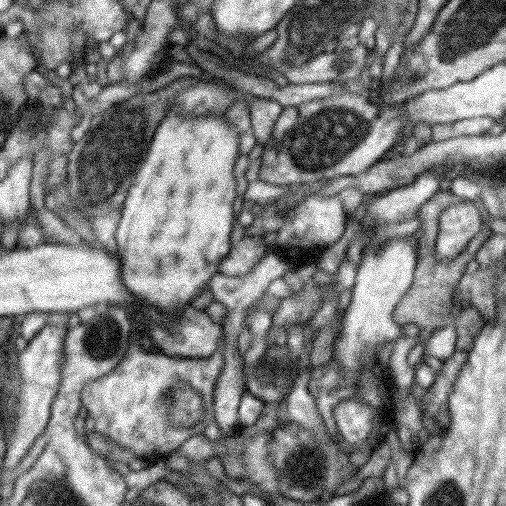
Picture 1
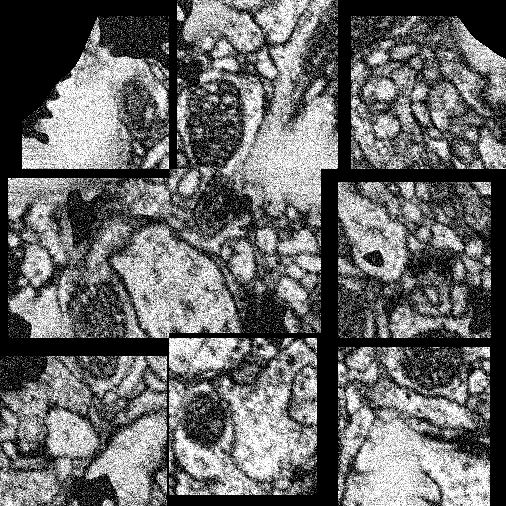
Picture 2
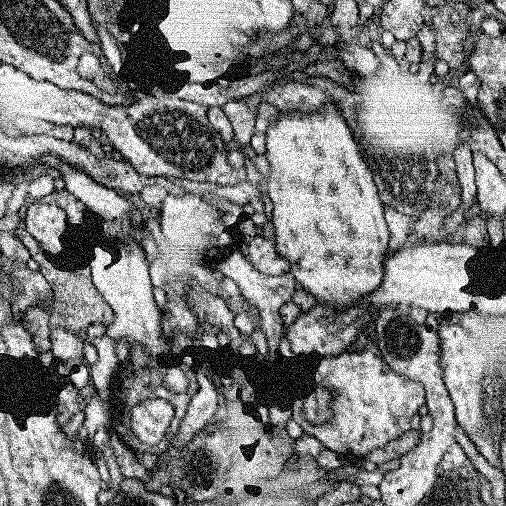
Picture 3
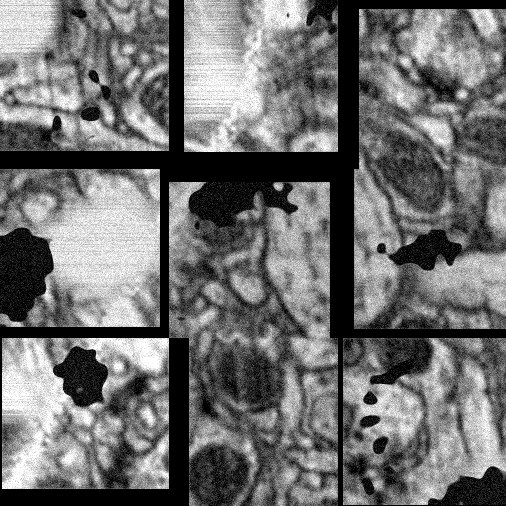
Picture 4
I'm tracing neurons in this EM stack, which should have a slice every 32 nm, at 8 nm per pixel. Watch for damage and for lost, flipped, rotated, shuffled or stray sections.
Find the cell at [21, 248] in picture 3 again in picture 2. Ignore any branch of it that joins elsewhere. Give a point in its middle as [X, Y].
[445, 102]

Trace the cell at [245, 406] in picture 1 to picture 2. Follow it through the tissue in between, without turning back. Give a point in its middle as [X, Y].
[360, 360]

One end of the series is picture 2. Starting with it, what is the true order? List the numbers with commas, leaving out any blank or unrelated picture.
2, 4, 1, 3

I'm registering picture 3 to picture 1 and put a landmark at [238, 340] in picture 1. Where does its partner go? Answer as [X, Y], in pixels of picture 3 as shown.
[267, 340]

